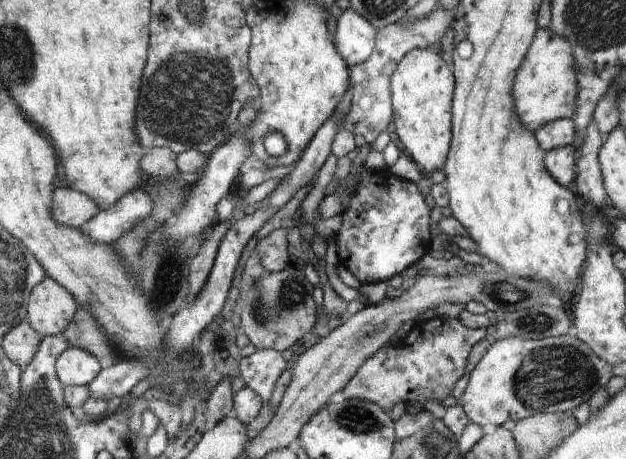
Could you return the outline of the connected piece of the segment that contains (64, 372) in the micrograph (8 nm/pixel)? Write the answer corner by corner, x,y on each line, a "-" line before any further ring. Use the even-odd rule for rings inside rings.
74,346
61,355
57,369
65,386
89,386
104,371
99,357

